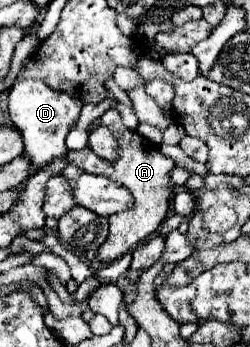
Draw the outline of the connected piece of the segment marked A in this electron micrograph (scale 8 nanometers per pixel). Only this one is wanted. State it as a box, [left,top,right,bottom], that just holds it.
[67,109,175,263]

